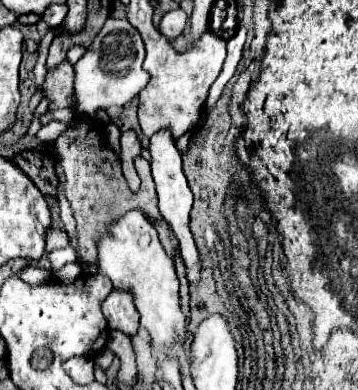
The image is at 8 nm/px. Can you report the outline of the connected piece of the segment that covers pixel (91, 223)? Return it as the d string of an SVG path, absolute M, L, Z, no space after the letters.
M78 119L76 125L70 125L68 131L64 131L58 139L56 139L56 153L62 165L62 171L66 175L66 183L64 183L64 191L66 191L66 199L72 205L72 213L76 219L76 229L78 229L78 247L80 247L80 255L84 257L84 261L88 263L98 263L98 241L102 239L102 235L108 233L108 227L120 219L120 215L126 215L132 209L140 209L148 221L154 225L154 229L158 231L160 243L166 251L166 255L170 259L174 259L176 251L178 251L178 239L172 231L172 227L168 225L168 221L164 221L164 217L158 211L158 203L156 203L156 191L154 191L154 183L152 183L152 175L150 175L150 163L144 157L134 159L136 165L136 173L142 179L142 185L138 191L132 191L122 175L122 163L118 155L96 155L96 149L104 149L106 147L106 139L102 131L92 131L92 121L90 119Z

